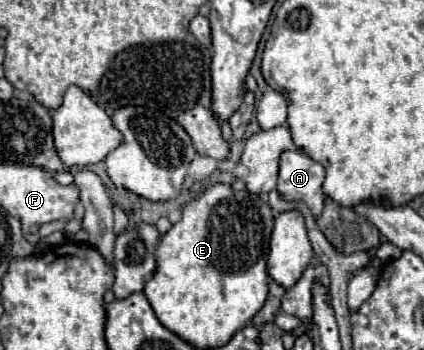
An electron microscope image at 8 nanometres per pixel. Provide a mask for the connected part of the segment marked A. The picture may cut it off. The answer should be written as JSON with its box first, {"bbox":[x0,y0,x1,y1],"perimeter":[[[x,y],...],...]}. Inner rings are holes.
{"bbox":[277,150,325,218],"perimeter":[[[285,150],[279,158],[279,184],[277,192],[283,200],[303,200],[315,218],[323,212],[325,194],[321,190],[325,168],[311,160],[301,150]]]}

